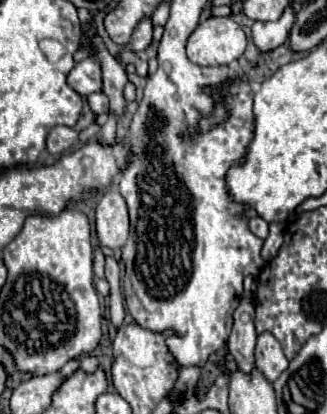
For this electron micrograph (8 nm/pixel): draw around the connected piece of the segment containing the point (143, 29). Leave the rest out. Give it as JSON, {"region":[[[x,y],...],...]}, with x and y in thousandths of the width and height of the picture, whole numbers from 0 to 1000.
{"region":[[[459,41],[434,46],[434,51],[416,60],[410,80],[404,80],[404,94],[398,94],[398,118],[422,128],[422,123],[440,123],[446,114],[459,114],[459,109],[465,109],[465,75],[471,75],[465,46],[459,46]]]}

